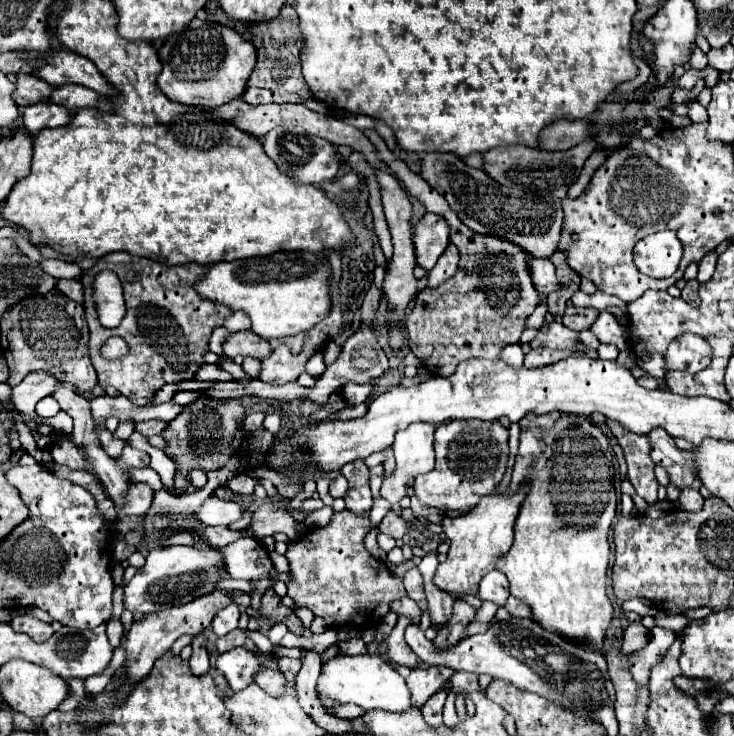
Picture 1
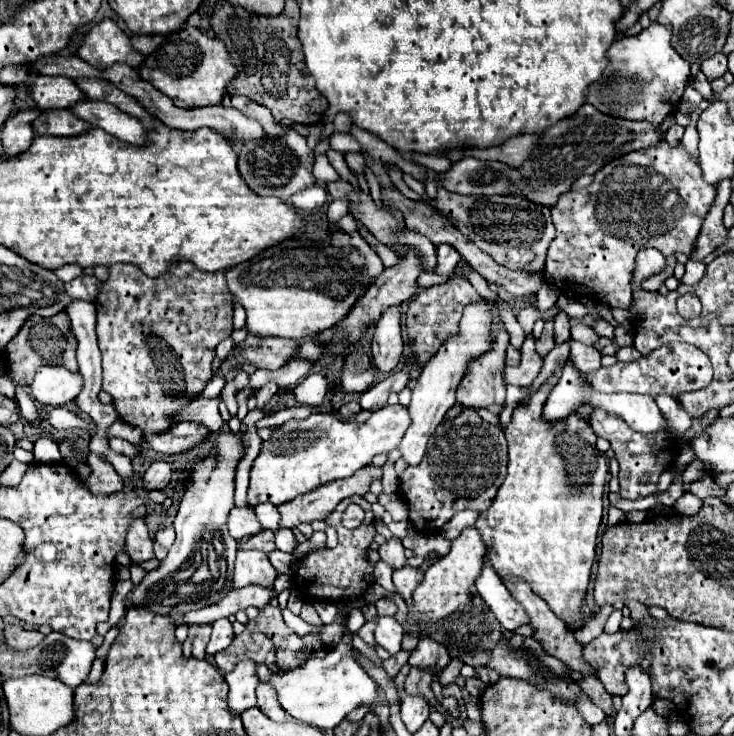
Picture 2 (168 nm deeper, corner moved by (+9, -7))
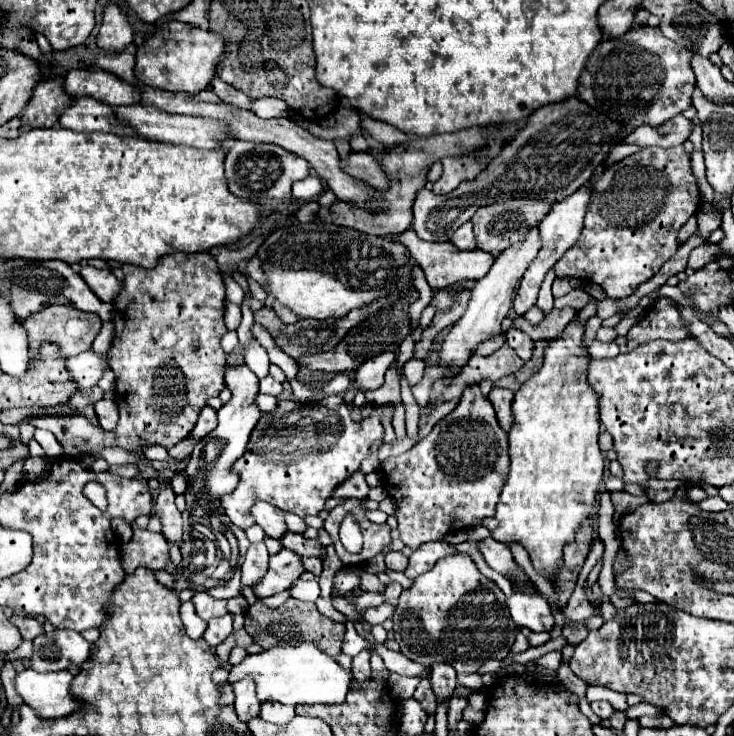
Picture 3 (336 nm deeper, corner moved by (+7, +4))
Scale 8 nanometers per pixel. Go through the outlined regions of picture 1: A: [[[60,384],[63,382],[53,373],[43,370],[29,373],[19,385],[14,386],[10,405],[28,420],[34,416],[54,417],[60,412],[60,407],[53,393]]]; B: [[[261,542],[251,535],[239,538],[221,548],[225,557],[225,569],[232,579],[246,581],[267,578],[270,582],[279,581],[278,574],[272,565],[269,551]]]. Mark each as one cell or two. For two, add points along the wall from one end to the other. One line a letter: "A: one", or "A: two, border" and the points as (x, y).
A: two, border (52, 396), (45, 396), (34, 406), (35, 415)
B: one

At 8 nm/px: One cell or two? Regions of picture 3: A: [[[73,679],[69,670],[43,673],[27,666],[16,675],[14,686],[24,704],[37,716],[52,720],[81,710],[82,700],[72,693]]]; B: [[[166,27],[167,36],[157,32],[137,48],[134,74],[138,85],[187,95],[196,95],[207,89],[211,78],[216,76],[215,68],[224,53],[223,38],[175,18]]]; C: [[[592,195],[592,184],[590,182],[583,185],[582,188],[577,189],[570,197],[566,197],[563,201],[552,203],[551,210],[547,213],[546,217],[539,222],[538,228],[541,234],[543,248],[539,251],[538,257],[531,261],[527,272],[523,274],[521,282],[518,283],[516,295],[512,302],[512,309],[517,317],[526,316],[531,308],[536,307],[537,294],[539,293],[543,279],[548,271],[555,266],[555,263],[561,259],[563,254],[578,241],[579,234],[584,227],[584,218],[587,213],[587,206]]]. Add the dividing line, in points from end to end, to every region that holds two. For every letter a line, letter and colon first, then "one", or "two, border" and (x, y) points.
A: one
B: one
C: one

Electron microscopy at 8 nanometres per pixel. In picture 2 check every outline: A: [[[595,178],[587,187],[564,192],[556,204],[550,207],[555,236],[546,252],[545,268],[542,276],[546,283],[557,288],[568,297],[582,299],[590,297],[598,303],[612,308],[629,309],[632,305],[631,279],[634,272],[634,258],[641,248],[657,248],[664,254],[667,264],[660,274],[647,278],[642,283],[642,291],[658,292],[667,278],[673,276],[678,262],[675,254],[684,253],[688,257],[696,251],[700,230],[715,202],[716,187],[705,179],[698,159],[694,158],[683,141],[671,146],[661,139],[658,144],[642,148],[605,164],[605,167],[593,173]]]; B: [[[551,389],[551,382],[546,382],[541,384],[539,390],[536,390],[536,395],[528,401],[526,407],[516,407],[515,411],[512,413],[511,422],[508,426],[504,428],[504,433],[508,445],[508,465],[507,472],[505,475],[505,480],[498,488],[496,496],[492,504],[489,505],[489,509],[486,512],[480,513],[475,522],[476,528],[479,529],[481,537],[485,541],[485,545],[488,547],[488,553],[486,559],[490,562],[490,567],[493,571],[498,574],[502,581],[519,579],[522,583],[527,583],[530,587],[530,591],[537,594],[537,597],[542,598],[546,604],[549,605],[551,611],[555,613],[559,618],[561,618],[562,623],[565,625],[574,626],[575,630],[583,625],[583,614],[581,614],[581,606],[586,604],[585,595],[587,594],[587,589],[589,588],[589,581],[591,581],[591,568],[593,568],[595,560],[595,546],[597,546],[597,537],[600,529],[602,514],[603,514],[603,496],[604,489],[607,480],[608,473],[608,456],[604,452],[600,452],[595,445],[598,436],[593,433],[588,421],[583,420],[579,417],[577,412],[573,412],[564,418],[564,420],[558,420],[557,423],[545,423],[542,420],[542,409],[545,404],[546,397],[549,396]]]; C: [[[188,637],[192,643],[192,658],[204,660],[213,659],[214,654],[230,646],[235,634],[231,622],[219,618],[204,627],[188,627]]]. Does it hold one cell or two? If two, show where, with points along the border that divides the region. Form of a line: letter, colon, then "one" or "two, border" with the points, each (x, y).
A: one
B: one
C: two, border (210, 625), (209, 639), (205, 646), (207, 657)

